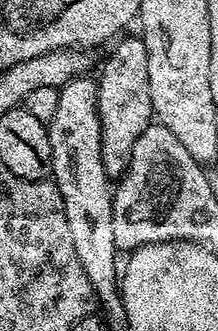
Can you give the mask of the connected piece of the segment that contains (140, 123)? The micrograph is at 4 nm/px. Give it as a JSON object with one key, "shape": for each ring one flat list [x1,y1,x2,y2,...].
{"shape":[[119,38,113,44,114,52,107,57,102,67,102,79,97,82,98,116,102,122,102,160,106,174,111,177,126,174,138,138,155,118,148,73,150,50,146,48,145,38,137,38]]}

